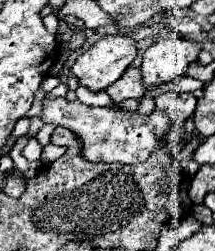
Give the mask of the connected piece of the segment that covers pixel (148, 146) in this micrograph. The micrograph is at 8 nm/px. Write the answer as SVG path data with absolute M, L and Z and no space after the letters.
M43 99L41 119L55 127L65 127L83 141L85 159L91 163L141 163L145 161L157 143L165 137L171 123L165 113L153 111L151 115L137 115L133 111L113 111L109 107L91 107L81 101L67 99Z

